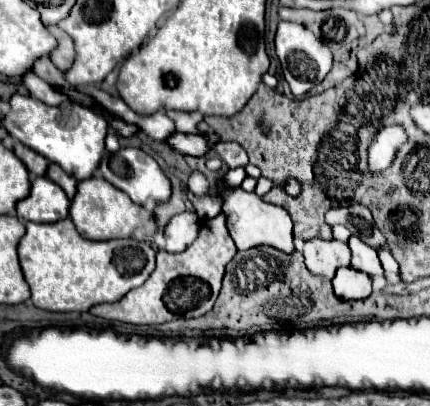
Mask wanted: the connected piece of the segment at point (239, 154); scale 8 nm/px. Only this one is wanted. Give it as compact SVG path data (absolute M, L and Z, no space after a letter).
M227 142L225 148L223 148L223 156L221 158L229 168L237 168L237 166L247 166L247 158L245 158L245 152L239 144L233 144L233 142Z

